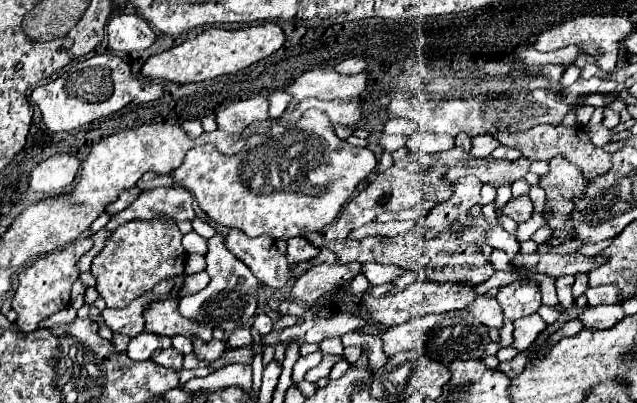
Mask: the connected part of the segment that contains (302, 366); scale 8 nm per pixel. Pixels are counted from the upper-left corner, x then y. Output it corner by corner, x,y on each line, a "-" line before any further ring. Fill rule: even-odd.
314,352
314,354
308,354
308,356
298,358
298,362
294,364
294,374
292,374
294,380
300,382
310,368
314,368
316,364
320,364
320,360
322,360
322,352

